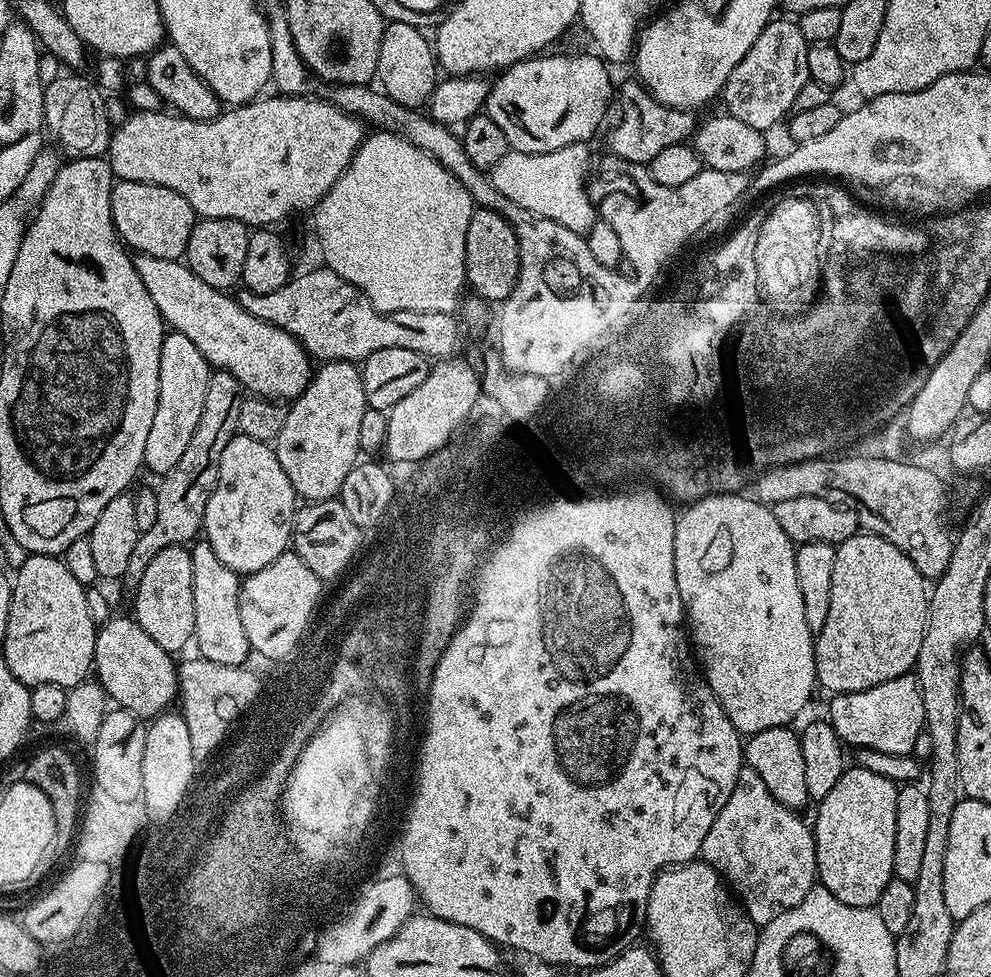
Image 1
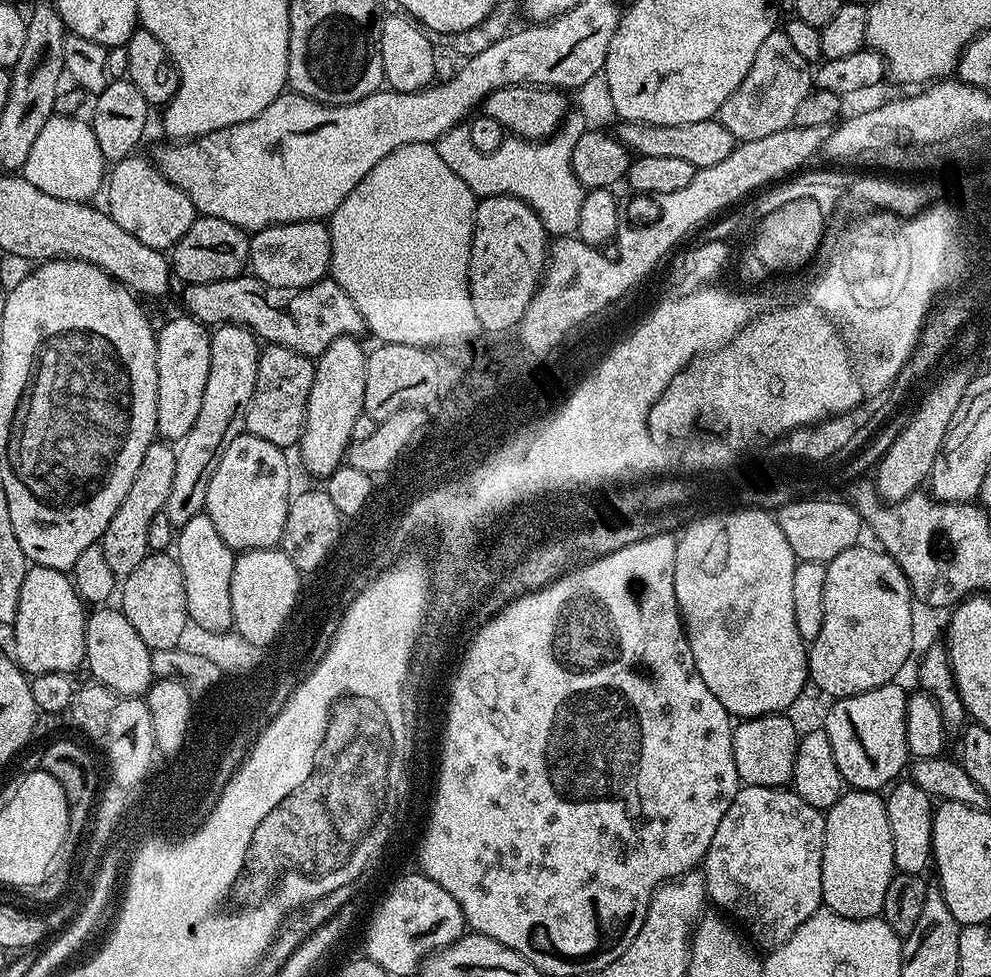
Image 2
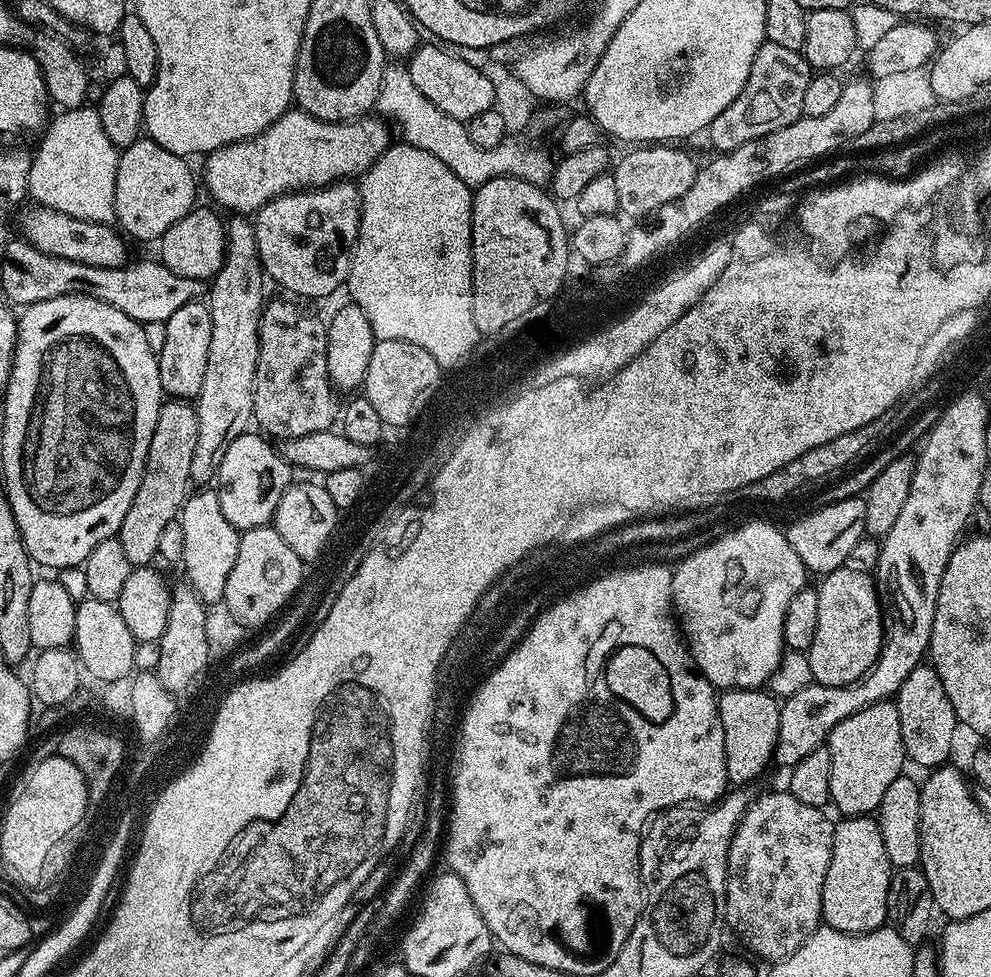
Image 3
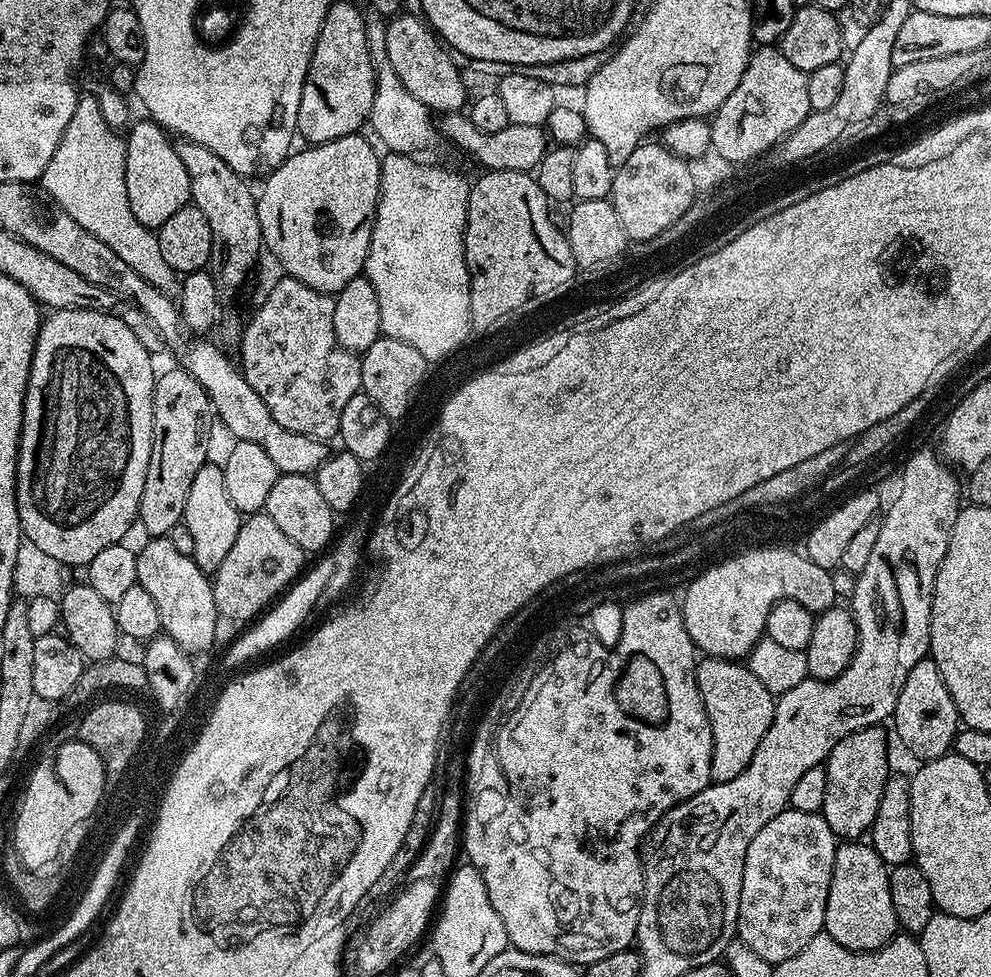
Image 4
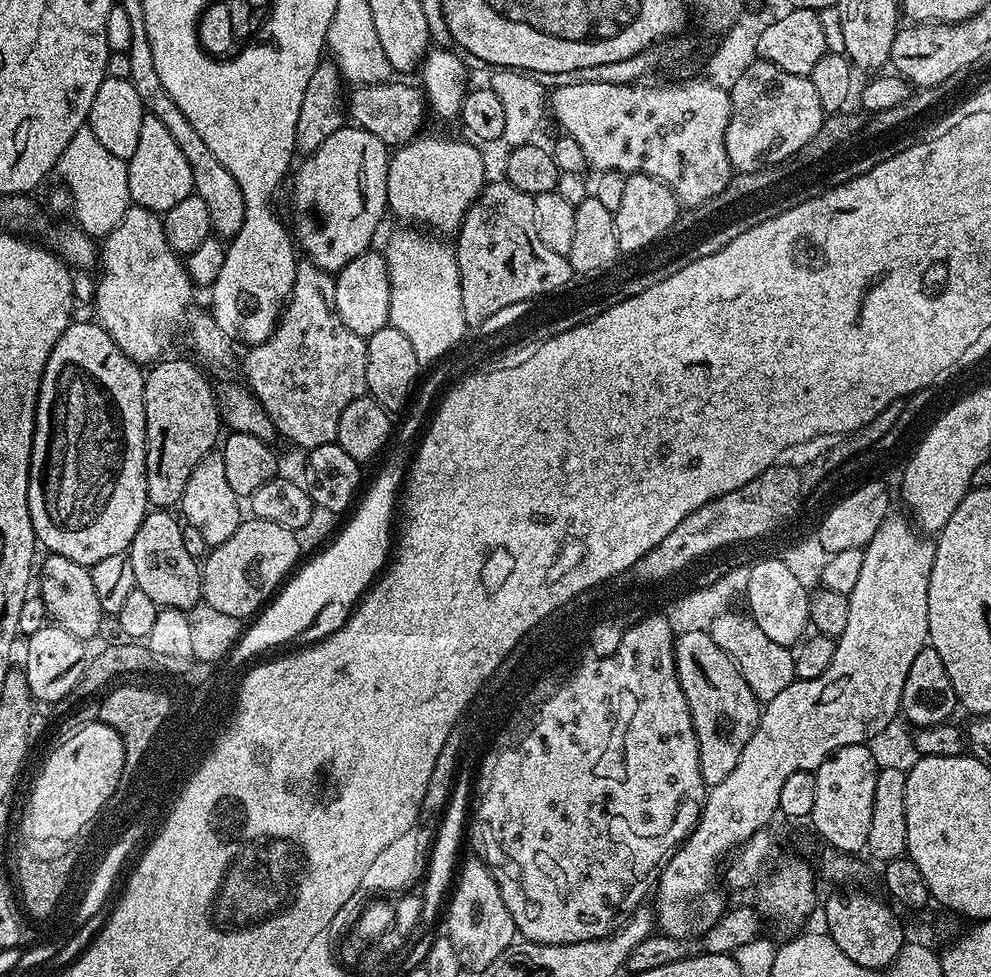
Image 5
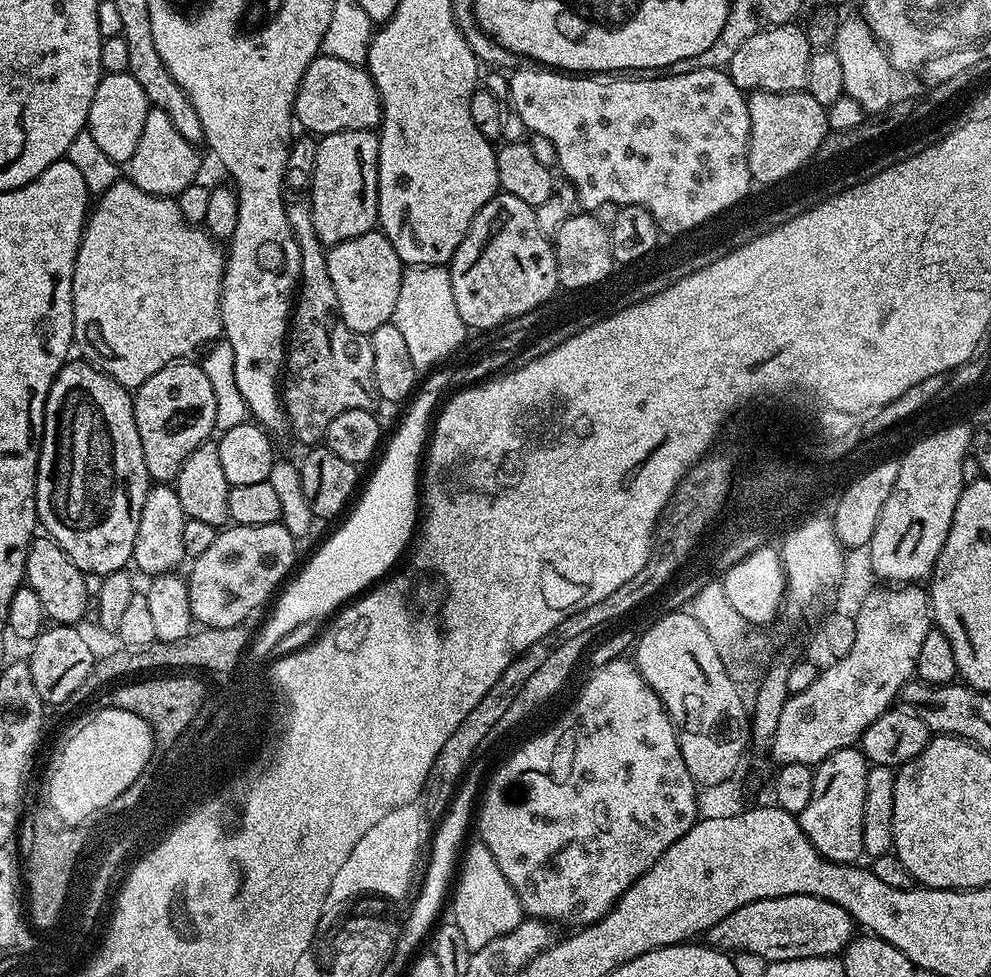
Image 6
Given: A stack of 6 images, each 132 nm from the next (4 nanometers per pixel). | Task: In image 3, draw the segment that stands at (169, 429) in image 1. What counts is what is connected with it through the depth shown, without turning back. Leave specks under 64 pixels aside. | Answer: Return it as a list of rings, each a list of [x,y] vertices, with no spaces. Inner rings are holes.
[[[192,300],[186,306],[181,306],[164,321],[162,331],[164,341],[158,344],[158,359],[165,397],[195,401],[202,390],[202,378],[206,378],[206,358],[210,358],[210,334],[214,334],[214,322],[210,318],[207,303]]]

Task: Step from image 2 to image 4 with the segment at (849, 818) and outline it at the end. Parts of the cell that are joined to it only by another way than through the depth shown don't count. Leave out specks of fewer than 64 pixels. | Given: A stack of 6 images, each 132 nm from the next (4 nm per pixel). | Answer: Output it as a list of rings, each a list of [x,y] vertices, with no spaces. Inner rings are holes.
[[[844,842],[837,847],[824,919],[824,931],[834,942],[852,952],[873,952],[897,935],[894,902],[890,902],[889,871],[889,865],[878,858],[871,843]]]

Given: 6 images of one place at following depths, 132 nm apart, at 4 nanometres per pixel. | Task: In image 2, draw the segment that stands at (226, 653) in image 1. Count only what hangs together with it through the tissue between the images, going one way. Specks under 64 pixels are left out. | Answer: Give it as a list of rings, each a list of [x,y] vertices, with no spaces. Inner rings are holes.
[[[199,512],[190,522],[179,525],[174,541],[174,555],[182,566],[182,582],[186,582],[186,610],[189,621],[203,630],[227,632],[233,627],[230,606],[230,574],[234,574],[236,556],[232,548],[222,542],[214,522],[207,512]]]

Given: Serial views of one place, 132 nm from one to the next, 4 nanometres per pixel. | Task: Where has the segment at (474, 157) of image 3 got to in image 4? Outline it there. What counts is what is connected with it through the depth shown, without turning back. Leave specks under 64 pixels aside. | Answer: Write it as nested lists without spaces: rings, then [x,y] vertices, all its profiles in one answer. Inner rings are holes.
[[[372,14],[365,19],[364,25],[370,46],[372,69],[376,75],[374,106],[368,115],[368,124],[373,132],[371,135],[377,141],[380,139],[388,152],[424,154],[420,152],[430,151],[436,143],[441,143],[442,140],[437,121],[434,119],[434,113],[431,108],[426,107],[422,102],[418,102],[418,98],[414,98],[414,94],[407,92],[402,86],[398,74],[394,74],[394,66],[390,66],[390,58],[386,54],[385,21]]]

